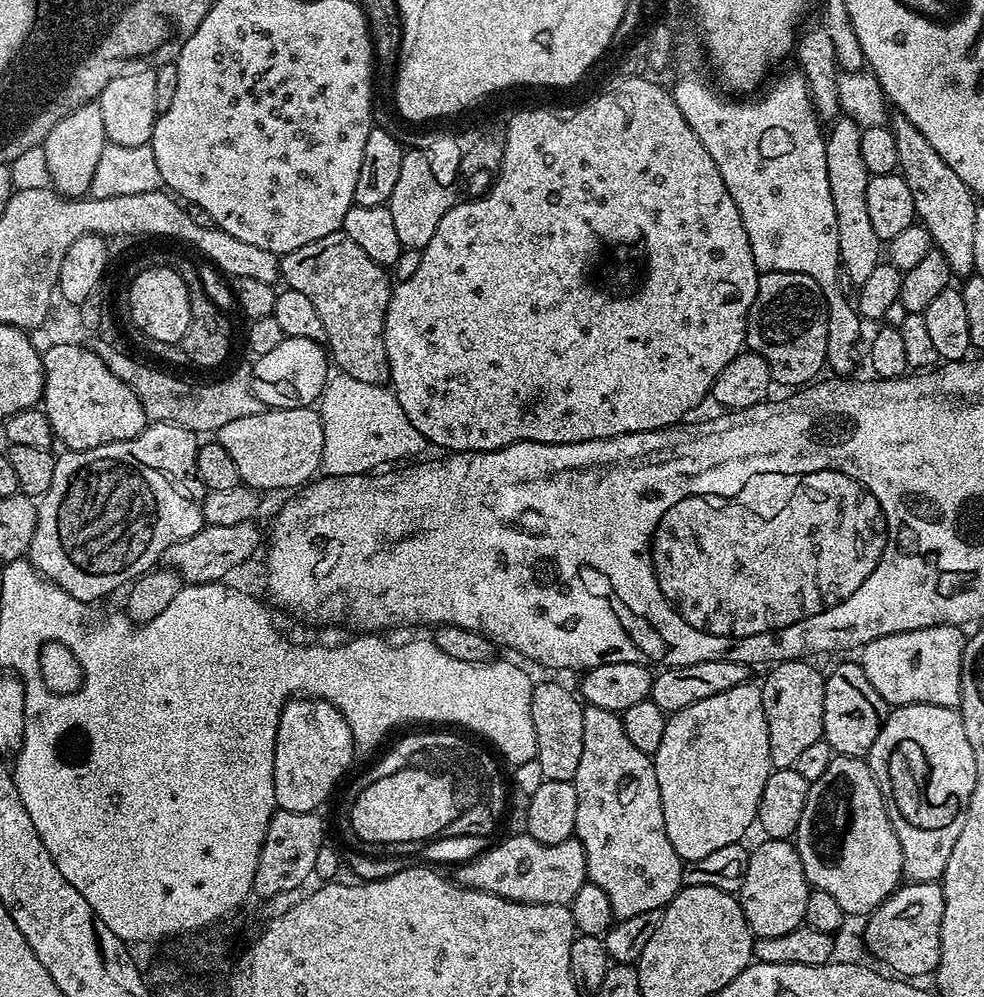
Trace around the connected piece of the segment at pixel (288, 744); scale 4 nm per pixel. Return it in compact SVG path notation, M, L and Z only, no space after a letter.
M293 698L289 700L288 703L285 704L282 714L280 715L280 721L278 722L278 738L276 739L276 749L274 750L274 794L276 795L277 809L285 812L316 812L317 809L319 809L319 804L335 790L336 783L338 783L340 779L342 779L341 781L345 779L344 771L351 766L352 755L357 755L357 752L358 749L352 737L350 726L346 722L346 718L333 704L319 698Z

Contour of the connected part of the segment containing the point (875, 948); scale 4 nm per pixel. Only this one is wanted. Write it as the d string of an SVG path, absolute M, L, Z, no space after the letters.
M904 882L892 895L887 896L879 906L870 913L864 928L864 940L868 948L885 964L885 969L891 970L900 978L916 978L935 973L940 957L940 931L942 930L942 906L944 905L944 890L936 882Z

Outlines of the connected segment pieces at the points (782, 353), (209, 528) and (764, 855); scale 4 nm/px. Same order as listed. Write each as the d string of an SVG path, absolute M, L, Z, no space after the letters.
M797 272L761 275L744 339L747 347L766 362L777 385L804 386L815 381L820 371L825 371L827 329L828 304L814 278Z
M247 520L238 522L238 526L214 526L205 524L190 538L182 542L174 542L164 551L162 560L177 576L181 577L185 585L214 584L223 581L224 576L231 574L235 568L240 568L252 555L262 548L262 528L256 522Z
M764 838L761 841L756 849L751 849L738 899L753 937L790 934L790 930L804 924L806 898L810 891L802 870L802 858L792 840Z

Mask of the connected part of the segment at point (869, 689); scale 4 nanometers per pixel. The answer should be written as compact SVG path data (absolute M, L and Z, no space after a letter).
M858 662L840 664L824 681L824 741L832 747L837 756L867 757L874 738L888 720L890 705L874 690L870 678L866 678L864 667Z

